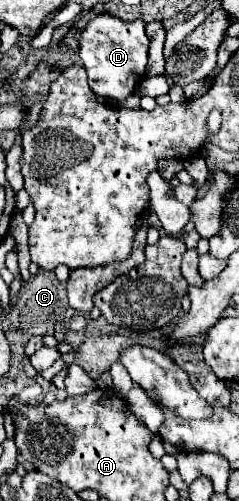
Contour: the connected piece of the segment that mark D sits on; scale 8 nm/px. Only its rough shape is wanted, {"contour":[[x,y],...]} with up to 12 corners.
{"contour":[[95,16],[79,56],[103,98],[135,94],[145,76],[145,22]]}

